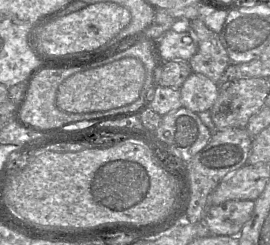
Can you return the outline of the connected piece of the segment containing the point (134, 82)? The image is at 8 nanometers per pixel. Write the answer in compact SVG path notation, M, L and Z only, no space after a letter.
M124 58L103 66L86 69L66 78L58 87L56 106L66 113L104 112L134 103L143 88L145 68L136 58Z

